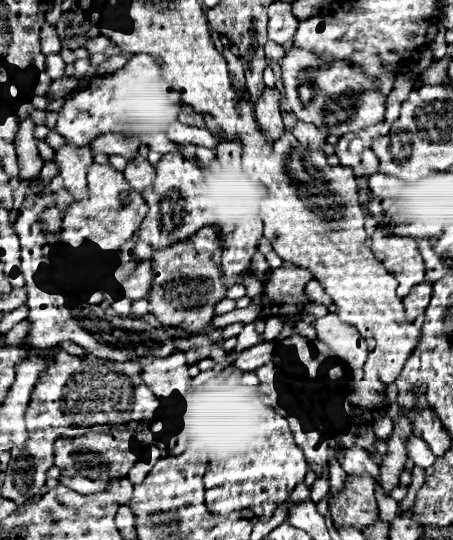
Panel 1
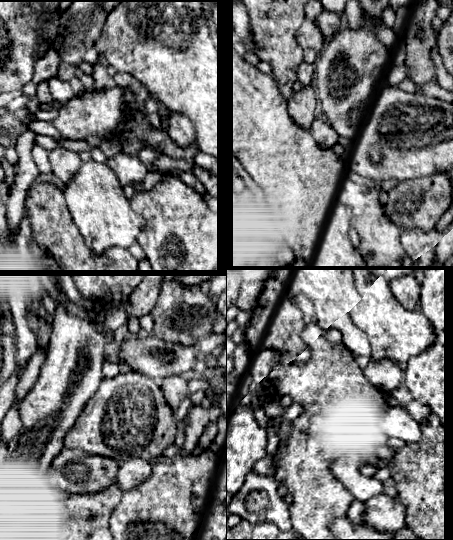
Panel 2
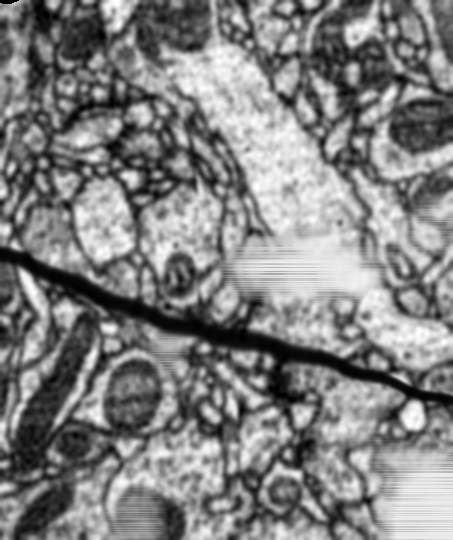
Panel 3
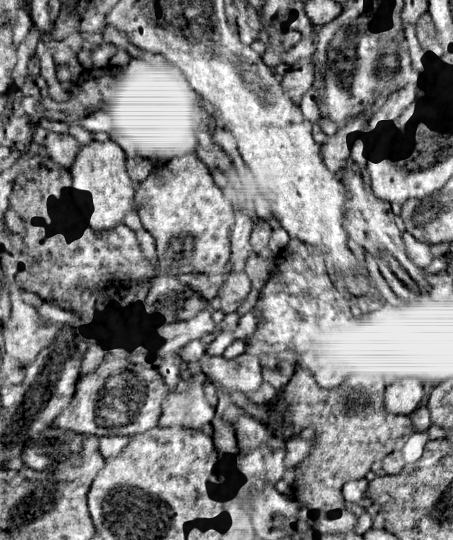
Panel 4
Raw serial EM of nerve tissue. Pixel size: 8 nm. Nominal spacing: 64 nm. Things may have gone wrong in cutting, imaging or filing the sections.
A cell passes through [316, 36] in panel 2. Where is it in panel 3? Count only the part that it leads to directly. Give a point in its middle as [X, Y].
[286, 8]

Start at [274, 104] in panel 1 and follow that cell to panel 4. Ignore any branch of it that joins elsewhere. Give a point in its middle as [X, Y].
[300, 79]

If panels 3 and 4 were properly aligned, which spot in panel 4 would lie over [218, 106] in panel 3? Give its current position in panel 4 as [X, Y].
[224, 103]

